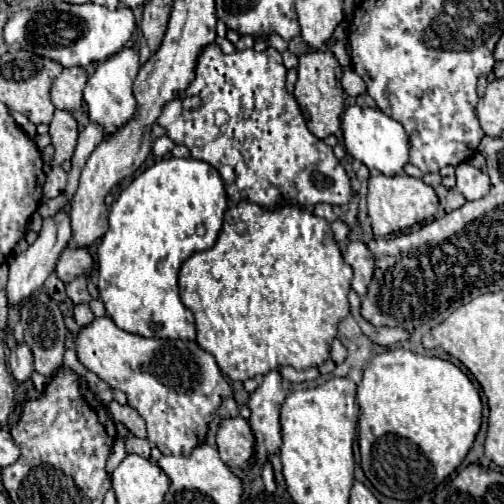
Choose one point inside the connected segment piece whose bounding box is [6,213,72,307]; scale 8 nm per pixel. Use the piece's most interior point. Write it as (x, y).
(28, 271)

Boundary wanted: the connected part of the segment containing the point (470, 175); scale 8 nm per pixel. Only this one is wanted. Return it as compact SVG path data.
M468 161L460 163L460 167L456 167L456 189L468 199L480 199L490 191L490 179L486 173L482 173L480 169L472 167Z

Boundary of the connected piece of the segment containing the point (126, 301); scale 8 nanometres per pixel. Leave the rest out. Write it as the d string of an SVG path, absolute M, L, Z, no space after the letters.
M162 157L146 171L142 171L112 203L110 207L110 229L102 237L98 245L98 291L100 301L106 307L110 319L124 331L136 333L142 337L158 337L158 339L196 339L194 317L182 305L178 295L178 271L182 261L186 261L192 253L206 251L214 247L218 231L222 227L224 211L228 207L224 181L220 173L196 159L178 159L178 157Z

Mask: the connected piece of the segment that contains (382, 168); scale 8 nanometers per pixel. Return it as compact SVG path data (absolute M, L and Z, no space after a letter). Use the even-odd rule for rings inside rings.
M350 105L342 113L342 133L346 151L362 161L370 171L380 171L384 175L396 175L402 171L404 163L408 163L408 137L400 123L392 117L384 115L380 109Z

